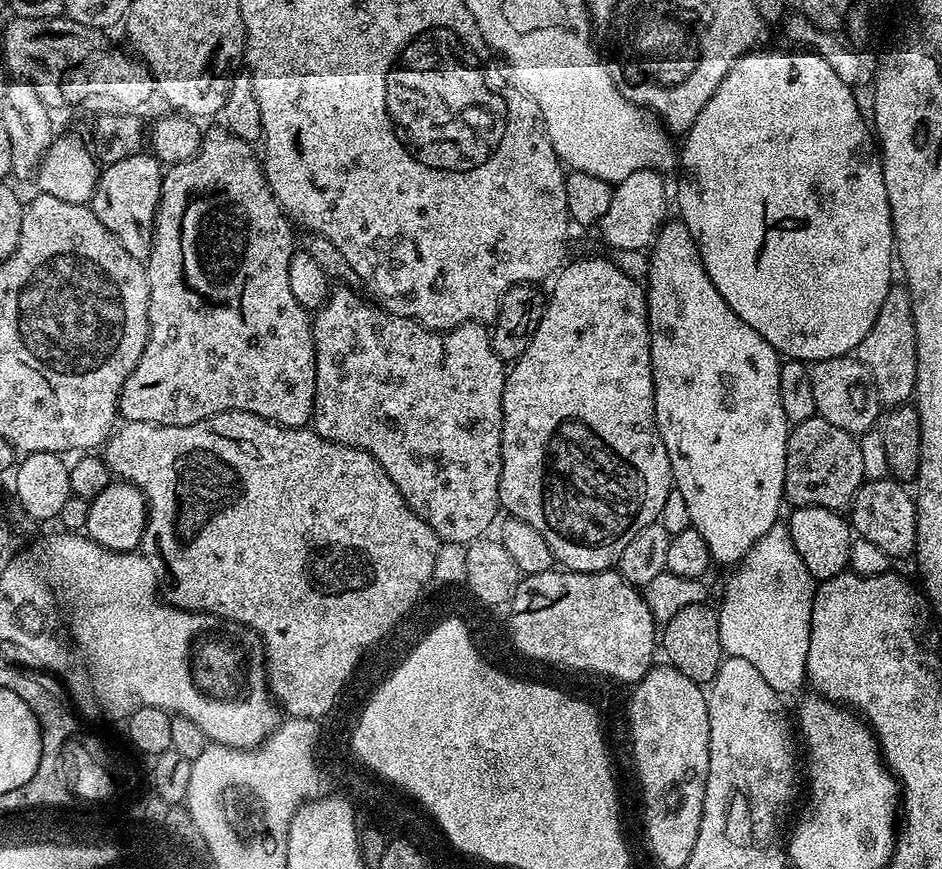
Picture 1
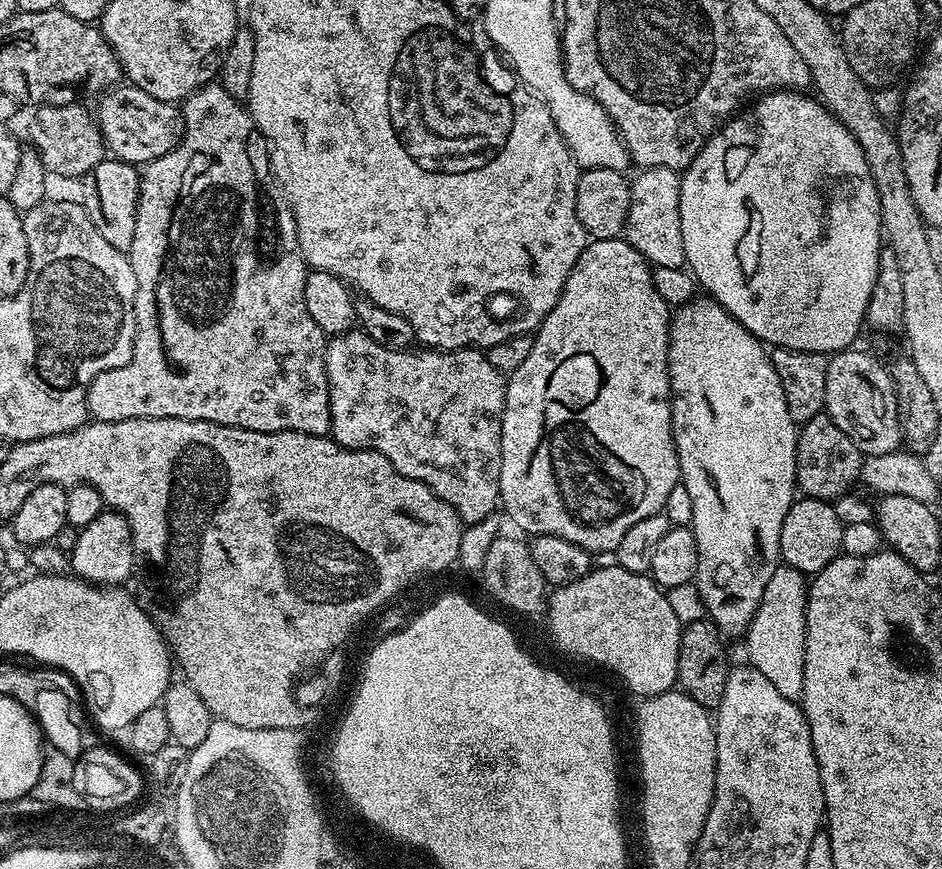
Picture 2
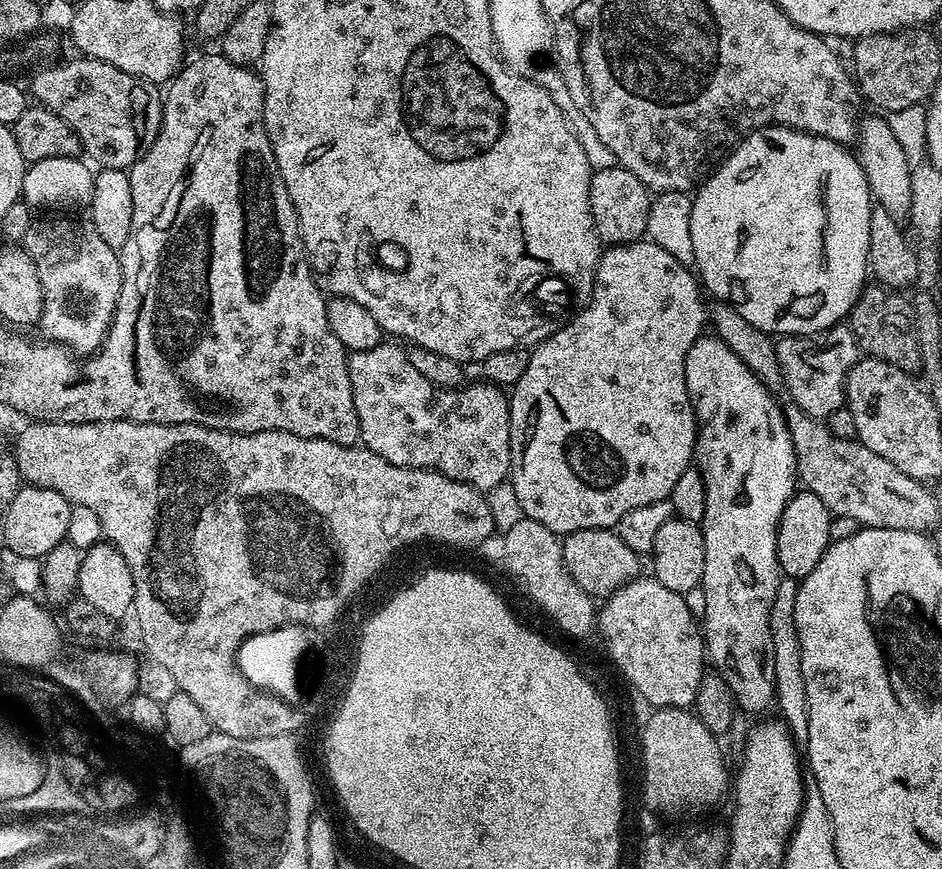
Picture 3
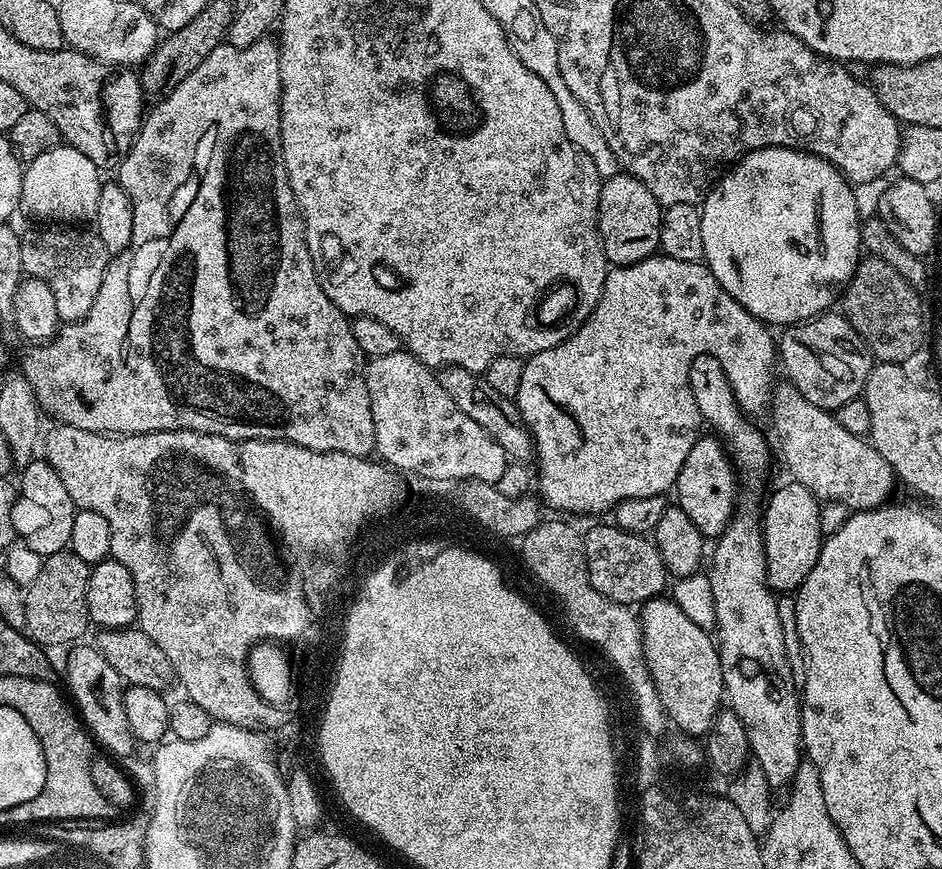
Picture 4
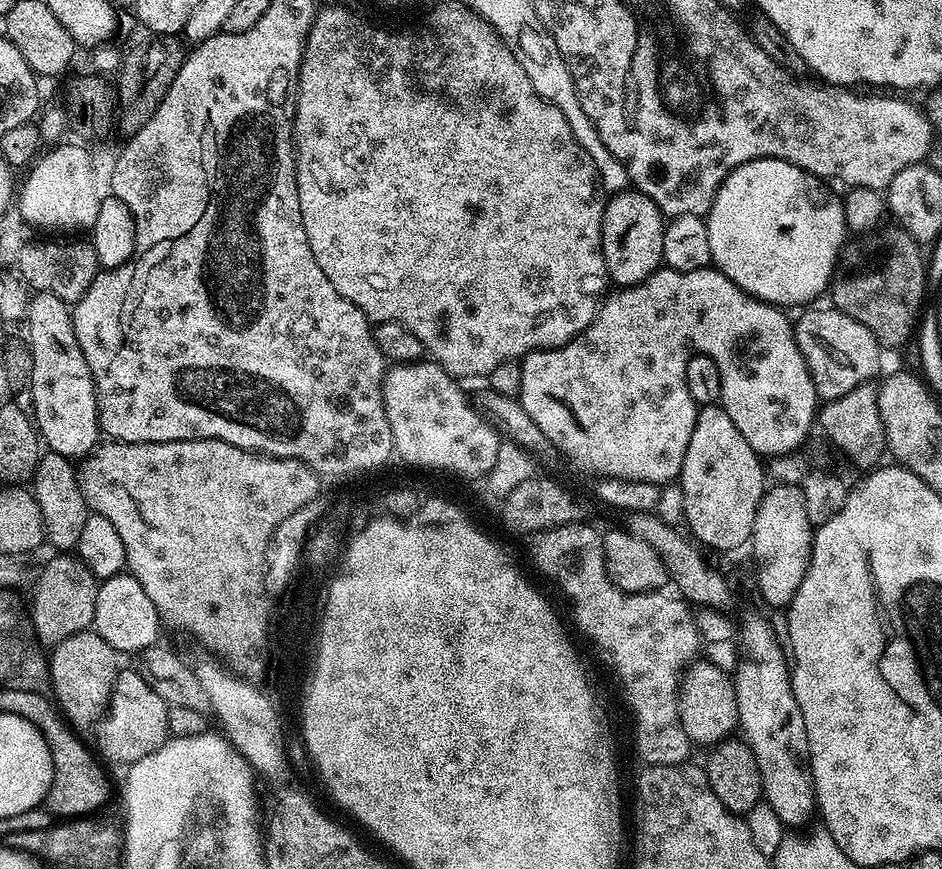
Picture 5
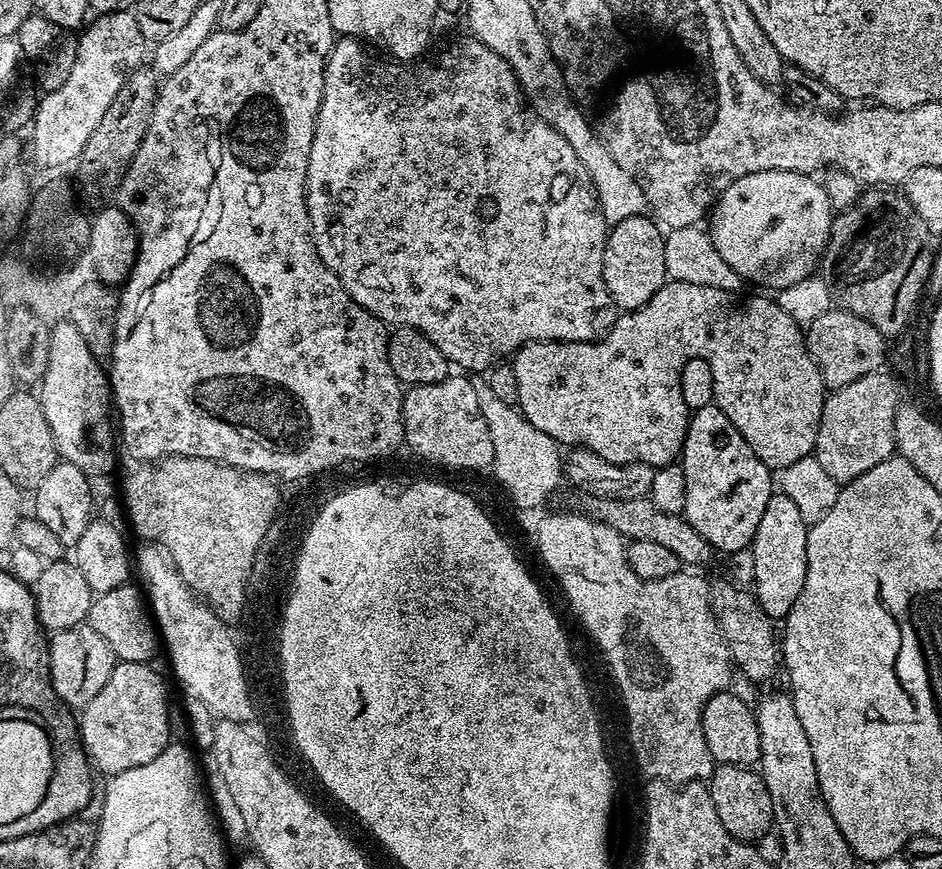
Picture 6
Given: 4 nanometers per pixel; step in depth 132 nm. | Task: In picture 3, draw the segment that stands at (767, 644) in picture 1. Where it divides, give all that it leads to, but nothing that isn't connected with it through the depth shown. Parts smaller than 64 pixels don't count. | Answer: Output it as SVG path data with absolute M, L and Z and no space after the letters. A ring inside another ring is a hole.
M792 578L781 579L778 586L778 594L774 594L774 606L770 614L770 626L772 627L772 637L774 638L774 682L776 683L775 707L780 707L779 715L788 730L792 734L792 739L797 745L804 746L808 742L808 699L806 698L806 682L802 678L802 658L800 657L800 643L798 642L798 630L794 626L794 598L796 597L797 581Z

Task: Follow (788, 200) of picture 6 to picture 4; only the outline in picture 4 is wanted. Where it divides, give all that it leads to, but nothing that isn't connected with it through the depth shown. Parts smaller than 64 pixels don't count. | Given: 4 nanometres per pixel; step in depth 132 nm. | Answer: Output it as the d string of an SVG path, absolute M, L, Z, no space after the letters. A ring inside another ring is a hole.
M759 148L746 156L741 156L731 170L725 171L716 181L715 188L709 192L702 205L700 217L702 218L702 246L704 247L704 260L708 269L718 278L721 284L741 306L750 314L764 321L769 326L791 326L799 324L802 320L811 320L829 311L832 303L837 303L838 297L847 288L850 278L856 272L856 265L862 259L862 245L860 242L860 226L862 215L856 205L856 196L853 185L830 162L821 156L812 156L808 152L801 152L799 148Z

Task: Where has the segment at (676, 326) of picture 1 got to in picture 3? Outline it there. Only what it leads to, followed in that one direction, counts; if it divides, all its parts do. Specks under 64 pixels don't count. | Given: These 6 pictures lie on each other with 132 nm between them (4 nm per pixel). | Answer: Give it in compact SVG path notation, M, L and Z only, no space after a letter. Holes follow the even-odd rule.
M701 334L686 354L686 390L699 425L696 433L695 463L706 486L706 510L702 527L706 542L706 570L700 587L706 596L702 635L707 659L736 697L741 713L764 712L776 699L774 682L774 638L770 614L774 594L782 579L776 535L788 500L798 488L796 455L792 435L784 420L784 408L775 400L773 389L762 381L715 334Z

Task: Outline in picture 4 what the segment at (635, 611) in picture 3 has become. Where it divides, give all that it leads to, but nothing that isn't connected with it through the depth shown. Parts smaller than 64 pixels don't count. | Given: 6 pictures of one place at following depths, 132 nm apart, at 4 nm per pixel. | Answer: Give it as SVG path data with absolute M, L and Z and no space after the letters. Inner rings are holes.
M658 595L653 600L645 600L638 612L641 638L644 639L644 660L648 664L648 673L652 675L652 681L656 683L659 692L664 692L666 714L686 736L700 738L712 727L725 699L720 654L713 637L707 631L695 625L672 598L664 599L663 595Z

